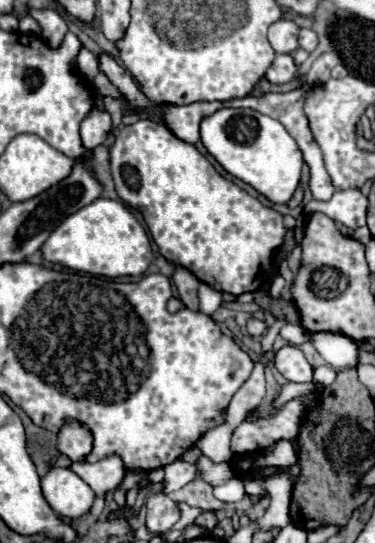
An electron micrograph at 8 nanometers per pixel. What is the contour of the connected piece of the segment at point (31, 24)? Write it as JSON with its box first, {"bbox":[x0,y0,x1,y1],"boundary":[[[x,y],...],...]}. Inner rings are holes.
{"bbox":[20,16,40,36],"boundary":[[[26,16],[26,18],[22,18],[22,20],[20,20],[20,32],[40,36],[40,24],[38,24],[32,16]]]}

